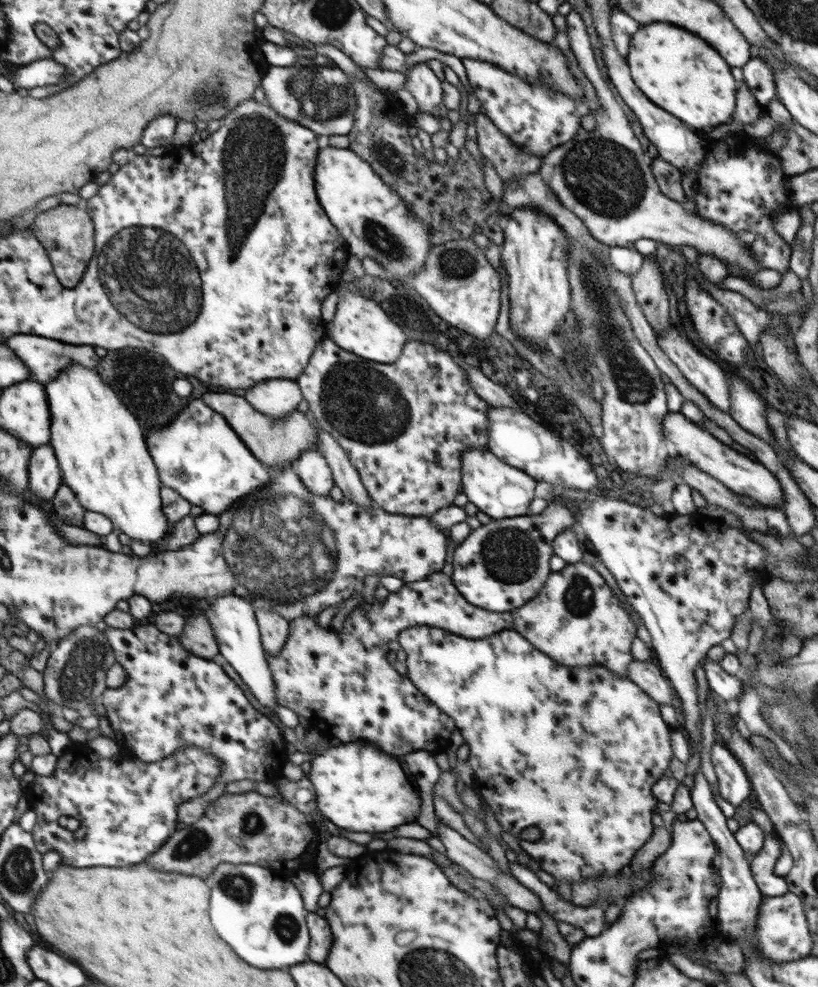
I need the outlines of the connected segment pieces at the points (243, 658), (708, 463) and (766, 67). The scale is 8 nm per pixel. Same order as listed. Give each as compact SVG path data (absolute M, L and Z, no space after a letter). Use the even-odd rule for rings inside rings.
M232 593L232 596L222 595L215 601L208 606L206 616L219 646L219 658L229 662L246 683L246 686L250 688L253 696L259 700L259 703L276 714L274 706L278 704L275 701L277 699L275 698L275 684L263 648L262 632L254 610L254 603L244 596L236 596L235 593Z
M669 411L664 416L663 433L666 440L672 442L680 457L688 459L694 467L706 472L712 478L716 478L718 482L721 482L736 494L748 496L768 507L783 500L782 487L774 473L770 473L768 468L765 468L757 460L747 457L732 446L722 443L706 428L688 420L682 413Z
M760 57L751 59L742 67L744 81L754 98L766 106L776 96L775 74L771 65L764 62Z

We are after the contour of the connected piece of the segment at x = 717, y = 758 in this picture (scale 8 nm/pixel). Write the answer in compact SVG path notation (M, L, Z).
M717 741L710 750L710 758L718 779L718 793L723 799L738 807L745 800L751 799L751 782L737 758Z

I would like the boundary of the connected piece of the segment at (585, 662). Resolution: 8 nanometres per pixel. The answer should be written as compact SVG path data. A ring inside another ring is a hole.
M584 561L567 564L560 571L551 571L540 592L524 606L511 612L513 626L538 650L556 659L565 667L590 667L600 665L615 672L619 677L627 677L627 668L632 664L631 644L636 637L636 626L631 616L620 607L606 580Z

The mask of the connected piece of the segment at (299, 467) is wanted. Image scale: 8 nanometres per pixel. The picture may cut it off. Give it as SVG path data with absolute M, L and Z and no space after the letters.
M305 450L296 460L295 470L312 494L327 496L335 485L331 470L318 450Z

